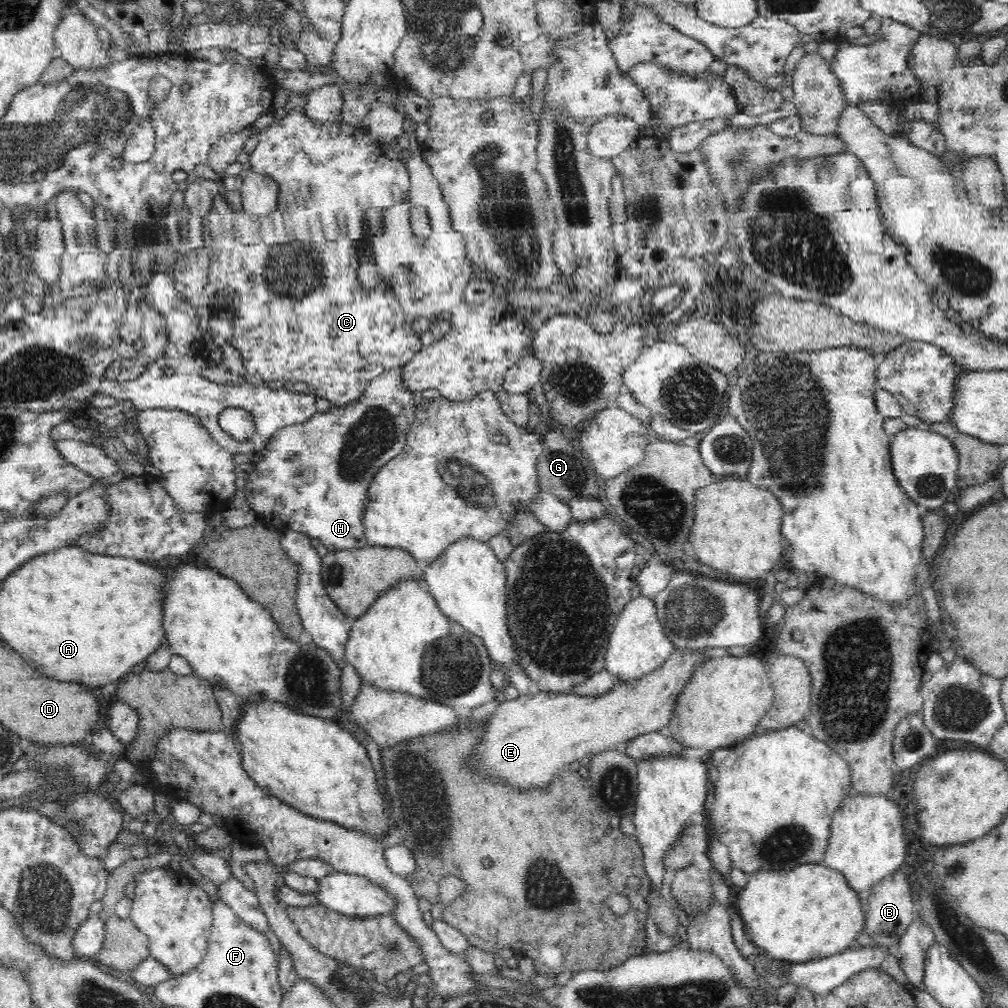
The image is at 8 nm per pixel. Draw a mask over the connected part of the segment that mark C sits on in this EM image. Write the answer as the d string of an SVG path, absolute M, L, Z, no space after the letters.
M294 108L294 110L280 113L273 124L258 132L257 147L252 151L249 164L250 172L262 173L272 177L279 186L279 199L277 209L267 215L248 214L241 210L230 208L225 197L216 194L212 198L210 212L202 216L202 236L204 237L204 248L194 251L187 251L186 254L175 256L174 274L172 275L172 285L178 291L178 297L184 302L190 303L195 309L198 308L198 290L200 284L212 284L202 289L202 294L208 298L208 308L212 311L211 315L219 318L227 318L231 321L233 337L231 345L241 354L241 359L245 372L249 376L260 374L264 382L271 380L301 380L306 384L312 385L314 394L318 398L327 398L332 407L347 408L356 399L359 399L376 376L382 374L384 370L404 366L412 357L423 347L414 329L410 327L410 319L406 316L398 299L394 296L391 286L387 280L381 278L379 284L372 284L372 288L364 288L360 284L360 276L356 275L357 268L360 268L360 252L362 251L364 236L364 212L368 208L390 208L393 204L408 200L408 190L410 188L409 171L407 164L386 157L384 147L379 140L370 139L360 126L352 126L343 120L340 122L328 122L314 120L306 115L306 108Z

